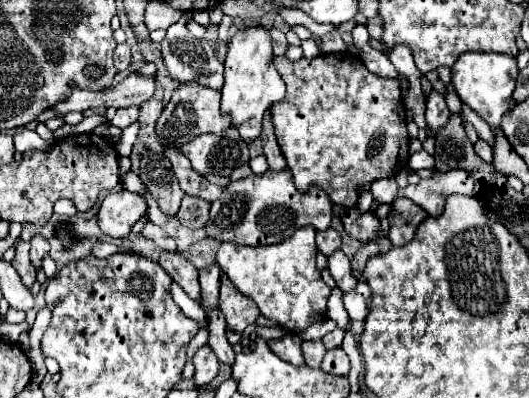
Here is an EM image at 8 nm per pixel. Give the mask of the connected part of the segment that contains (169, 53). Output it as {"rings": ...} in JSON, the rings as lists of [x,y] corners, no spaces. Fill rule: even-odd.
{"rings":[[[185,19],[177,21],[175,25],[169,27],[165,39],[161,41],[161,53],[163,53],[163,63],[169,71],[169,75],[177,81],[199,81],[201,85],[207,85],[211,89],[222,89],[224,84],[224,65],[219,63],[213,47],[209,47],[205,41],[195,39],[187,25]]]}

